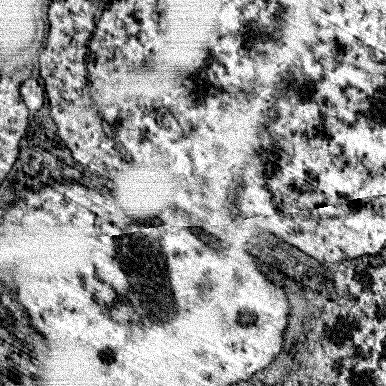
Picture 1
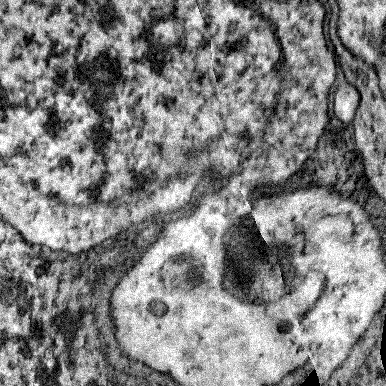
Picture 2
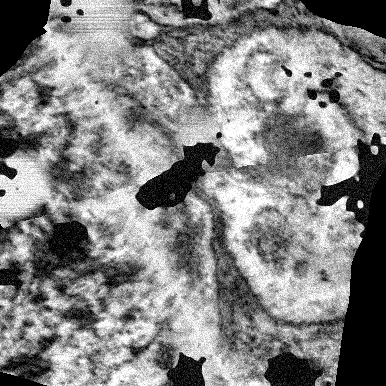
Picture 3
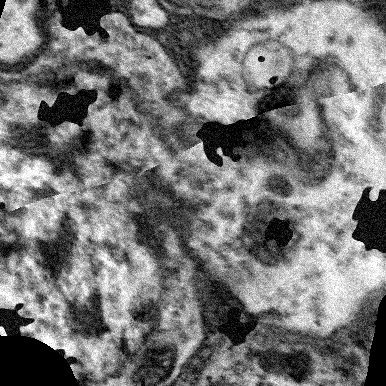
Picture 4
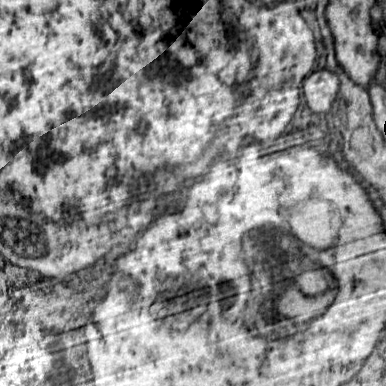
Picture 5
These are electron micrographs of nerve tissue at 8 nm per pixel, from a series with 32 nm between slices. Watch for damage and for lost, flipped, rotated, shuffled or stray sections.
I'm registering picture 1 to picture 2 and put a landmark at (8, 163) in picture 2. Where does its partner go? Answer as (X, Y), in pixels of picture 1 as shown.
(368, 173)

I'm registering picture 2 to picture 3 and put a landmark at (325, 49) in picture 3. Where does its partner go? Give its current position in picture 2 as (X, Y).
(376, 283)

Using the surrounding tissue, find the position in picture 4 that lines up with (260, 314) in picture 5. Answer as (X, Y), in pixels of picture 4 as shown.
(306, 162)

